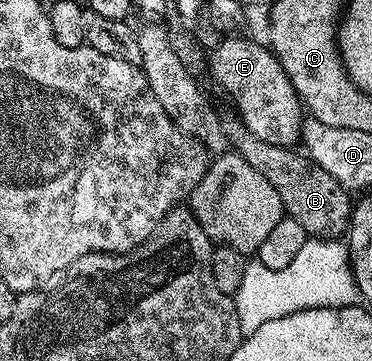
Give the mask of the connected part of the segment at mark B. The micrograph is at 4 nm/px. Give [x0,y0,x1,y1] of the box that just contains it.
[222,119,353,239]

